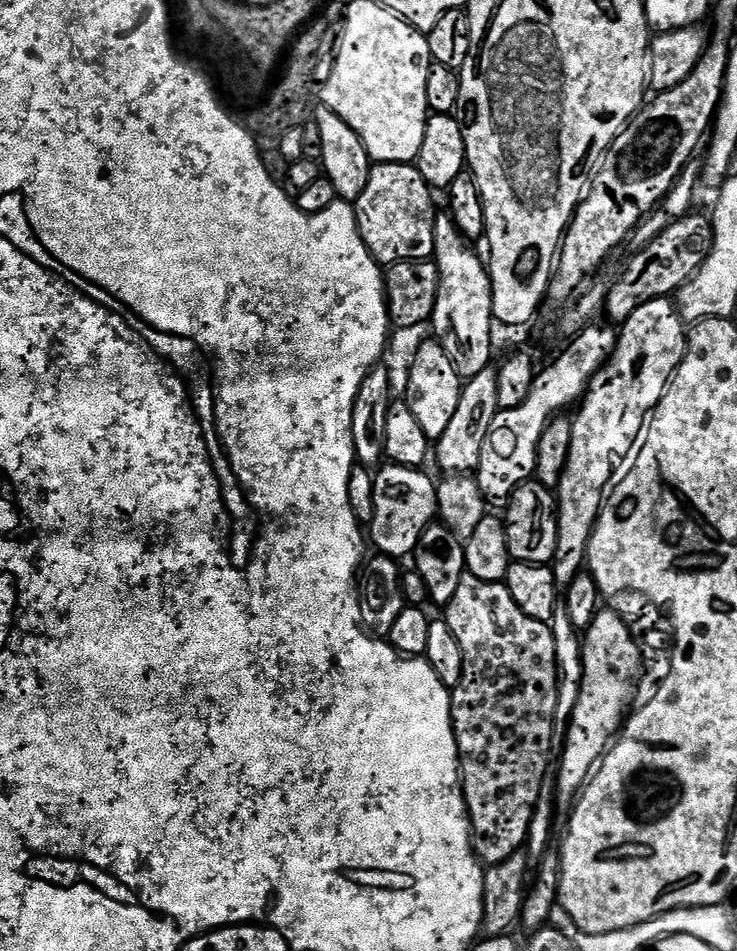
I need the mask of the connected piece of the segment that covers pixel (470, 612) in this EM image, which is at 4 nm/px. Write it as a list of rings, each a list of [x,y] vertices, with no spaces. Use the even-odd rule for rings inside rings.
[[[464,575],[462,582],[458,582],[458,591],[454,598],[443,609],[442,618],[454,630],[454,638],[458,638],[458,646],[462,646],[462,658],[464,659],[464,673],[456,688],[451,689],[452,694],[452,729],[456,731],[456,745],[460,751],[460,774],[464,785],[464,801],[468,807],[468,815],[472,821],[472,831],[476,837],[474,847],[477,857],[485,865],[495,866],[506,862],[510,854],[521,851],[527,845],[528,831],[530,830],[531,819],[538,806],[539,795],[548,776],[548,763],[553,763],[552,746],[554,746],[555,710],[558,707],[558,674],[556,673],[555,642],[552,633],[551,623],[530,618],[518,602],[514,602],[514,594],[510,594],[507,583],[484,582],[482,578]]]

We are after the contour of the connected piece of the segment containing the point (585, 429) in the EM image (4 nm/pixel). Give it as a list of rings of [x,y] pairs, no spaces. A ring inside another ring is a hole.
[[[667,296],[639,306],[622,324],[611,356],[605,360],[598,374],[593,376],[591,382],[588,383],[588,391],[575,409],[576,416],[571,417],[570,458],[566,458],[566,470],[562,474],[558,489],[560,518],[558,548],[555,550],[555,558],[550,566],[555,576],[555,584],[562,592],[567,591],[570,582],[574,582],[574,578],[581,575],[585,567],[588,559],[588,543],[593,530],[596,529],[600,509],[604,507],[606,493],[613,483],[612,463],[615,462],[616,456],[626,455],[636,439],[637,442],[641,439],[652,413],[660,405],[660,400],[666,394],[672,377],[676,375],[677,370],[682,366],[684,356],[688,353],[690,332],[689,329],[687,332],[684,327],[686,327],[686,321],[680,315],[679,307]]]

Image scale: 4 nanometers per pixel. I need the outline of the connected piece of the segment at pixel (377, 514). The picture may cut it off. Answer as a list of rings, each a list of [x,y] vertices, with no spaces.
[[[387,463],[383,465],[374,476],[373,502],[374,516],[370,525],[370,540],[377,547],[376,550],[385,556],[395,560],[402,560],[402,557],[413,555],[416,546],[421,540],[422,534],[435,521],[437,517],[437,481],[423,473],[423,469],[403,467],[400,464]]]

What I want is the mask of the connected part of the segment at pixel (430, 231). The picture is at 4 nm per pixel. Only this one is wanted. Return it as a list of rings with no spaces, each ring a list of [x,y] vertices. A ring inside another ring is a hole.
[[[373,163],[370,178],[366,182],[366,190],[354,201],[358,230],[362,234],[362,242],[366,242],[366,250],[381,266],[397,264],[403,260],[427,260],[434,253],[434,226],[438,209],[432,201],[433,189],[428,187],[426,178],[411,164],[377,164]]]

